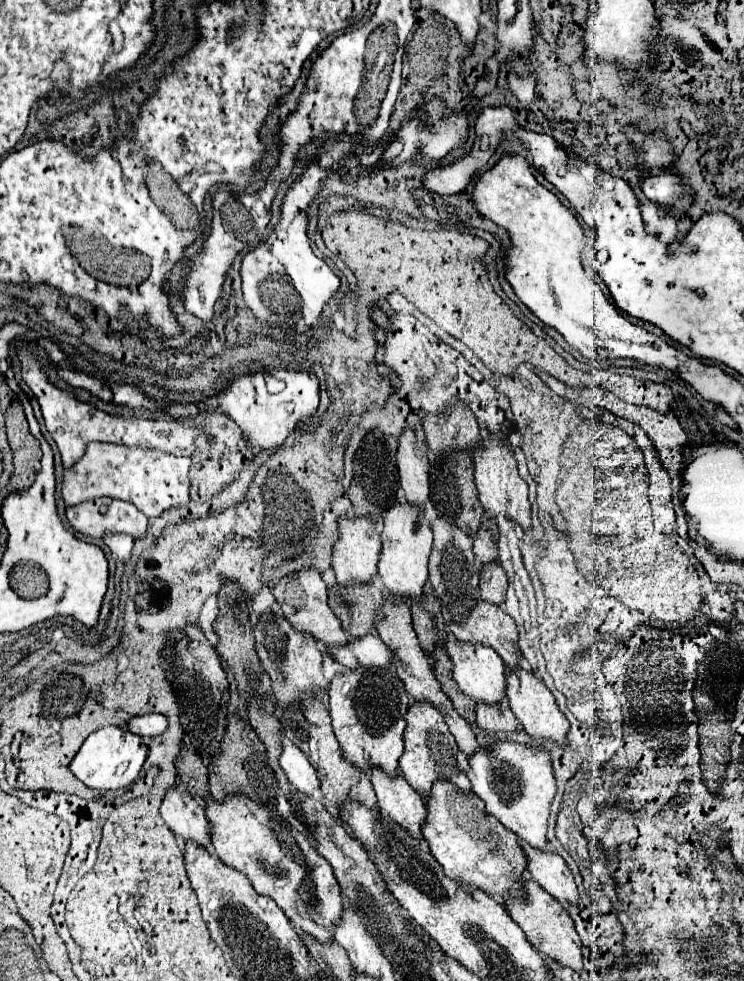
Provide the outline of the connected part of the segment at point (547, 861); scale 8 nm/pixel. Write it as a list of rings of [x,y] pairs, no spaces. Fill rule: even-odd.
[[[532,847],[526,849],[526,857],[530,861],[530,875],[542,889],[546,889],[554,899],[564,905],[580,903],[580,893],[574,883],[574,875],[566,861],[556,853],[542,853]]]

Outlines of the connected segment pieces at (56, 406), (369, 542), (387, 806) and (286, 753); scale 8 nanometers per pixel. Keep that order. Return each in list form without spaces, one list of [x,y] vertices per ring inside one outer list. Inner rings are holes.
[[[18,347],[18,355],[22,361],[22,377],[32,387],[32,393],[38,397],[46,429],[58,445],[64,467],[78,461],[78,457],[82,457],[82,453],[84,453],[86,443],[90,443],[90,441],[116,443],[116,445],[128,445],[128,447],[144,447],[144,449],[159,449],[166,453],[174,453],[174,455],[180,455],[182,451],[192,453],[196,429],[192,429],[186,421],[178,421],[178,419],[152,421],[152,419],[136,419],[136,417],[124,419],[124,417],[106,415],[106,413],[94,409],[92,405],[76,401],[70,393],[60,391],[52,383],[48,383],[38,361],[30,355],[30,351],[26,347]]]
[[[350,517],[350,519],[342,519],[338,529],[340,529],[340,539],[334,545],[334,555],[332,555],[332,569],[336,573],[338,585],[350,587],[350,585],[372,583],[372,579],[376,575],[376,565],[378,565],[380,553],[382,553],[382,543],[380,543],[376,525],[364,517]]]
[[[370,773],[370,781],[374,785],[378,805],[386,813],[390,823],[408,831],[424,849],[428,849],[422,835],[428,811],[418,793],[414,793],[414,789],[406,785],[406,779],[402,775],[390,781],[390,777],[382,777],[382,773]]]
[[[284,739],[284,751],[280,755],[280,767],[288,775],[288,781],[304,797],[312,797],[316,791],[320,791],[320,779],[318,779],[316,769],[310,765],[308,757],[290,739]]]

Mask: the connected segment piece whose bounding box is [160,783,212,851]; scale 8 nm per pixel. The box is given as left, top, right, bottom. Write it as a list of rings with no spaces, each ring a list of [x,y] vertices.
[[[178,783],[174,789],[166,793],[160,807],[160,815],[180,843],[194,841],[200,847],[212,851],[210,823],[206,819],[204,807],[200,807],[200,803],[194,801],[182,789],[182,783]]]

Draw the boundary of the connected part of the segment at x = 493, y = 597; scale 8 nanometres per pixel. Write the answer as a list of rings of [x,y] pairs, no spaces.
[[[494,563],[494,565],[486,565],[480,573],[480,599],[502,607],[506,601],[506,587],[508,587],[508,575],[504,573],[504,569]]]

